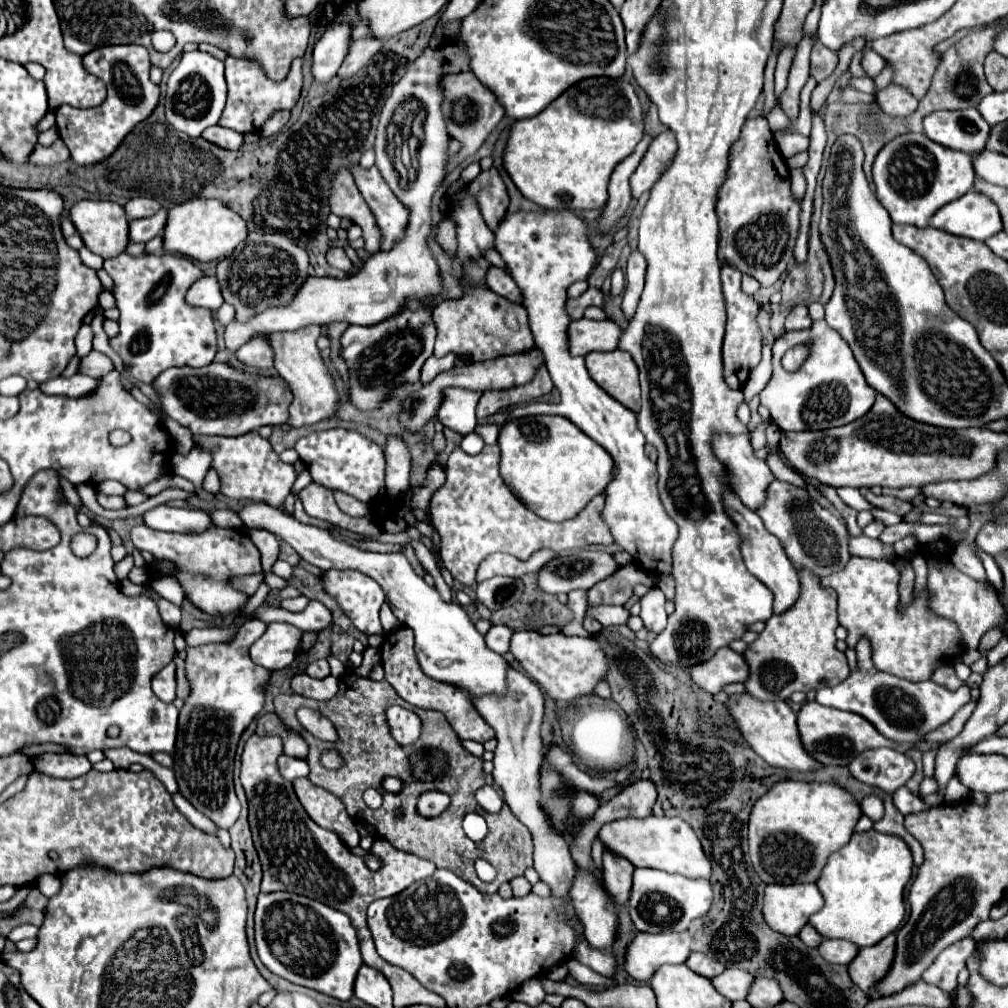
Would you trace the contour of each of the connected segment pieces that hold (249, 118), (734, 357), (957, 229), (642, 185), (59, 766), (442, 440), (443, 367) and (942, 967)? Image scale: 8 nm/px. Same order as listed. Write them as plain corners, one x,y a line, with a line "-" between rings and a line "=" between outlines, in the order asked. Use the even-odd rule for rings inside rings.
227,57
225,61
225,77
227,77
227,85
229,85
229,95
227,95
227,105
225,111
219,119
221,127
229,127
237,133
255,133
263,127
263,123
275,113
275,111
291,111
293,105
299,99
301,93
301,83
303,83
303,75
301,75
301,59
295,59
289,77
285,81
271,81
263,75
261,67
257,63
251,63
249,59
231,59
=
721,267
721,289
727,311
727,329
723,339
723,379
731,389
741,389
747,381
749,371
761,361
761,331
755,321
759,305
753,301
751,295
745,295
741,291
741,273
733,267
=
969,191
963,199
947,203
933,217
931,225
953,235
985,241
1003,229
997,205
979,191
=
663,131
661,135
653,139
645,159
639,163
637,171
631,175
631,193
635,199
639,199
641,193
649,191
655,185
655,181
671,165
675,153
677,153
677,143
671,131
=
43,753
35,757
33,763
35,763
35,771
63,779
75,779
91,771
91,763
87,757
69,755
69,753
=
436,419
435,421
435,436
432,441
432,445
436,452
443,450
446,446
446,437
443,433
444,426
=
453,353
446,355
445,357
438,358
434,355
431,356
423,365
421,369
421,383
429,383
433,381
433,377
437,377
441,371
447,371
455,365
457,356
=
965,937
949,947
945,947
933,965
923,973
923,981
937,985
945,993
953,993
957,989
957,973
965,967
967,957
975,951
977,943
971,937

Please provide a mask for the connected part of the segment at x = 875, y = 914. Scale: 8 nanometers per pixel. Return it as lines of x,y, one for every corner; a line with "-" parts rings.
875,829
855,833
843,849
829,857
817,881
825,907
811,915
809,923
827,939
847,939
859,947
875,945
901,927
905,917
903,891
911,875
913,855
901,837
885,835

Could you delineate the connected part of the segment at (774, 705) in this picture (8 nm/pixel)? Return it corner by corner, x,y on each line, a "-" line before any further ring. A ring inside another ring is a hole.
747,691
741,695
729,695
727,711
733,717
739,733
749,743
749,747
761,755
769,765
783,767
789,771
813,771
821,765
803,751
803,745
799,743
799,731
797,731
797,715
791,711
791,707
777,699
777,701
761,701
749,695

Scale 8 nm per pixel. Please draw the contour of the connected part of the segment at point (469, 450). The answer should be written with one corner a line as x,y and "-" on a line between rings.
469,433
469,435
465,435
463,437
463,441
461,441
461,445
459,445
467,455
477,455
477,453
481,453
481,449
485,447
485,441
483,441
483,437
479,435
479,433

